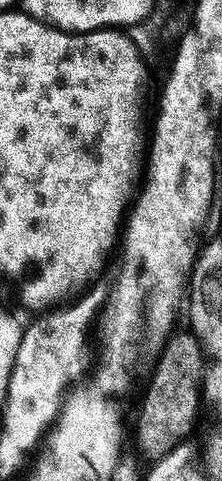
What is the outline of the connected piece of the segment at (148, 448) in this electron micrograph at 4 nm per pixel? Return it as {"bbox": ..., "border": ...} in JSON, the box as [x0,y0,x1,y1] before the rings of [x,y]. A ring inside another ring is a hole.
{"bbox":[136,332,206,460],"border":[[[191,332],[179,334],[173,333],[167,339],[164,352],[157,362],[157,370],[153,372],[152,379],[148,382],[148,391],[145,392],[145,402],[140,406],[140,416],[136,420],[136,446],[141,459],[155,460],[166,456],[176,445],[185,441],[192,430],[192,425],[196,422],[196,417],[200,414],[202,407],[202,391],[204,388],[204,371],[206,369],[206,359],[204,349],[200,347],[200,341]]]}

